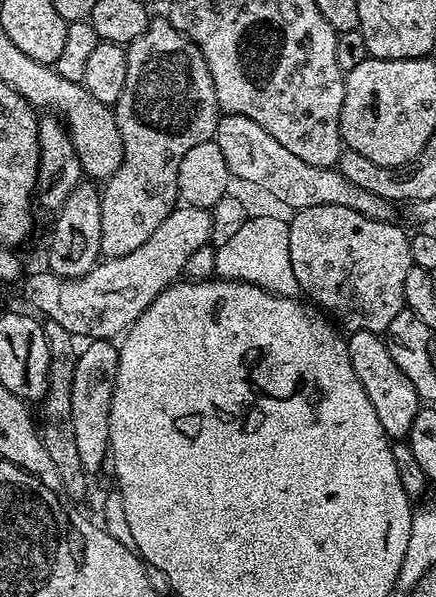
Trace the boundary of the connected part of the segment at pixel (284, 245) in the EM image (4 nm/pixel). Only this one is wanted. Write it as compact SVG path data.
M277 215L249 217L245 224L214 253L216 278L230 279L239 283L250 283L272 295L296 296L301 291L299 281L291 269L291 245L289 224Z

